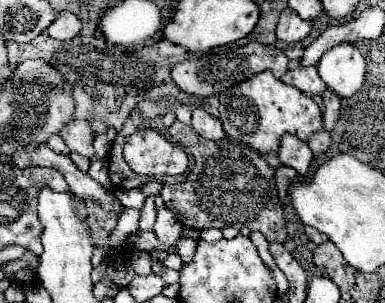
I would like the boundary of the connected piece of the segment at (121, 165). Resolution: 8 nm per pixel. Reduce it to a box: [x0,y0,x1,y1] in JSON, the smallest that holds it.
[107,112,151,188]

